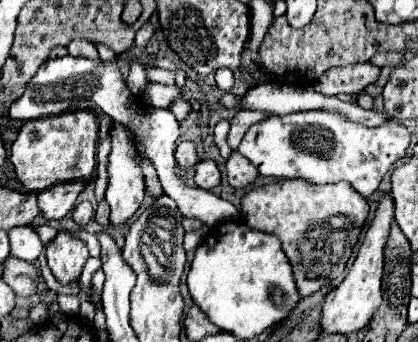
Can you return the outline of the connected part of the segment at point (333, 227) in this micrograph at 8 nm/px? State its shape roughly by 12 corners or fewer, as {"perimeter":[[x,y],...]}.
{"perimeter":[[279,179],[241,221],[281,241],[297,291],[331,285],[369,205],[351,183]]}

